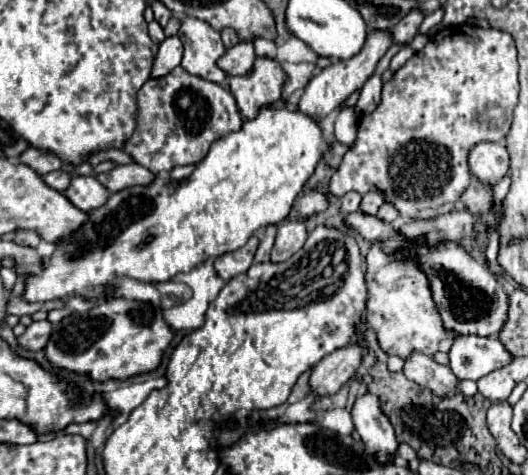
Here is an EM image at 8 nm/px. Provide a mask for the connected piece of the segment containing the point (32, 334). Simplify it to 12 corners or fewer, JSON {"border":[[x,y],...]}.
{"border":[[49,320],[33,322],[19,344],[29,350],[47,346],[53,324]]}

